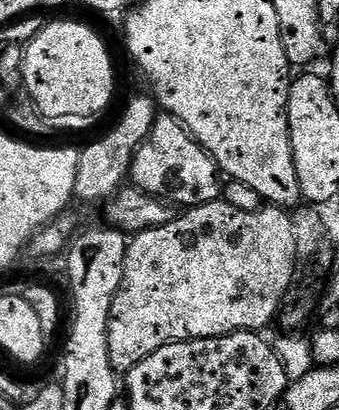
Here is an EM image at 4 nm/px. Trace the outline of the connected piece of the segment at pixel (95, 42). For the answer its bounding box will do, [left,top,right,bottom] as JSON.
[24,21,116,119]

